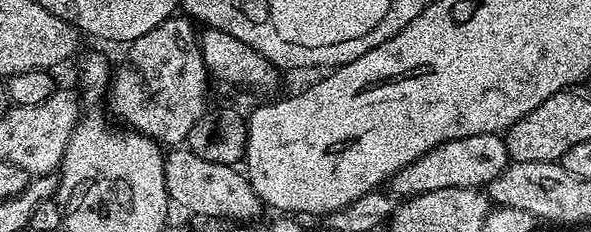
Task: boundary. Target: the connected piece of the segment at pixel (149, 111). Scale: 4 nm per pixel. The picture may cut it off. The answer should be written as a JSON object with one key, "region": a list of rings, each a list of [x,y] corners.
{"region":[[[174,16],[163,20],[159,28],[143,32],[128,43],[127,50],[129,58],[122,60],[111,78],[112,117],[128,129],[154,138],[162,147],[180,147],[206,112],[205,93],[211,83],[203,64],[198,27],[188,17]]]}

